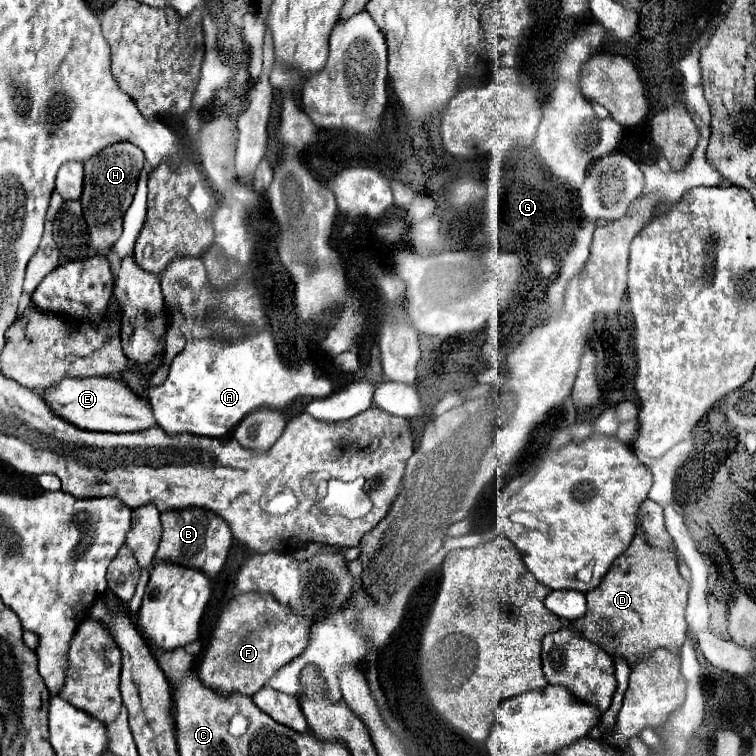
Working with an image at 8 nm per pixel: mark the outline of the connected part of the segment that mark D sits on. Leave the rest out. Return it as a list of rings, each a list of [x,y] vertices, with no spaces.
[[[638,532],[628,550],[612,562],[604,580],[586,592],[586,614],[572,620],[570,628],[598,644],[610,658],[624,658],[632,668],[658,648],[680,652],[686,632],[686,596],[688,584],[678,572],[676,556],[648,546]]]

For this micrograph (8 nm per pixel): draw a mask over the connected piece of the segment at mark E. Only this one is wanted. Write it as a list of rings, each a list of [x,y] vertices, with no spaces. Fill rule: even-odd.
[[[110,376],[90,378],[62,378],[52,388],[40,392],[44,404],[62,420],[96,432],[138,432],[156,426],[150,404],[126,388],[124,382]]]

